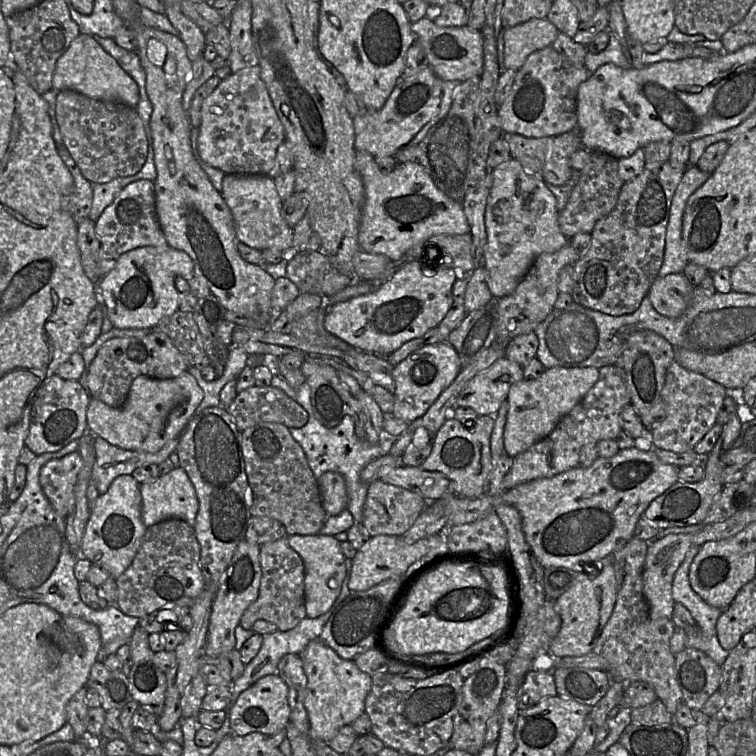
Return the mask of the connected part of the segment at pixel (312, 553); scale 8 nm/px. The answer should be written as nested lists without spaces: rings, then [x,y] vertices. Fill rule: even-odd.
[[[288,535],[289,546],[297,552],[305,567],[305,607],[306,617],[317,618],[325,614],[340,594],[346,576],[346,564],[341,542],[329,535]]]

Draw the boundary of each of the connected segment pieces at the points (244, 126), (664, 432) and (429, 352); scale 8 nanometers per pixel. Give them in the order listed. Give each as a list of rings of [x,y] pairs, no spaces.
[[[259,65],[242,69],[222,79],[215,90],[203,100],[197,138],[198,152],[204,162],[226,174],[268,175],[275,163],[277,149],[285,142],[285,137],[284,126],[261,78]]]
[[[673,361],[661,391],[661,399],[666,405],[666,417],[652,425],[653,446],[675,453],[694,451],[697,443],[717,424],[717,416],[726,396],[727,389],[723,385]]]
[[[448,342],[423,346],[393,368],[395,403],[392,415],[407,423],[423,416],[461,371],[459,356]]]

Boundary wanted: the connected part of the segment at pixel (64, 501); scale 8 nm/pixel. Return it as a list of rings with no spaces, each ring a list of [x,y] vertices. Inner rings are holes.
[[[78,451],[47,461],[40,469],[39,483],[51,506],[63,518],[74,509],[74,486],[83,466]]]

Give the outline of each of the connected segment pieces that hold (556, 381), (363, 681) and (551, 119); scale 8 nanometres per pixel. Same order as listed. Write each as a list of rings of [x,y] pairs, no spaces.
[[[552,367],[537,379],[523,379],[510,386],[509,410],[504,428],[504,448],[513,458],[547,437],[559,421],[578,404],[599,378],[595,367]]]
[[[319,639],[309,642],[300,654],[307,676],[307,694],[304,706],[307,710],[312,739],[328,743],[345,725],[351,725],[365,713],[365,699],[371,690],[372,677],[361,671],[353,660],[344,660]]]
[[[551,46],[532,52],[518,69],[511,91],[499,107],[498,116],[503,131],[540,138],[554,137],[577,129],[577,91],[579,85],[590,75],[585,65],[574,64]]]

